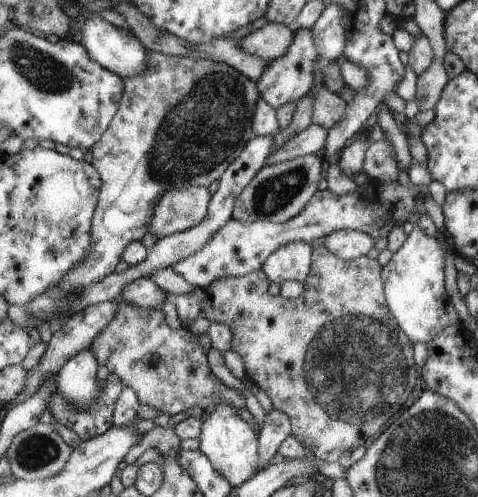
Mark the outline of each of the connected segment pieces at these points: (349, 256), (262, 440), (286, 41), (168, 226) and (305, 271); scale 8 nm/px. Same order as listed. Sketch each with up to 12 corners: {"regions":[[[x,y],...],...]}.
{"regions":[[[337,229],[324,238],[329,254],[350,261],[365,256],[375,239]],[[280,410],[264,416],[259,434],[259,460],[264,467],[277,458],[277,447],[290,434]],[[265,22],[240,38],[243,52],[268,64],[287,52],[295,31]],[[197,185],[169,189],[148,222],[158,239],[199,224],[211,196]],[[290,242],[260,269],[269,282],[302,283],[312,273],[312,247]]]}

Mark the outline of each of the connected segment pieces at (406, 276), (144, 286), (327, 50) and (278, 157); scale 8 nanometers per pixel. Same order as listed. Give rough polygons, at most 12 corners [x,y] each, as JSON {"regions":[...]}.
{"regions":[[[419,228],[381,269],[384,299],[415,343],[457,316],[443,288],[449,234]],[[150,278],[124,286],[118,299],[161,310],[166,297]],[[328,4],[311,26],[321,58],[335,62],[347,42],[343,9]],[[311,123],[283,146],[271,151],[264,164],[274,165],[317,152],[327,129]]]}

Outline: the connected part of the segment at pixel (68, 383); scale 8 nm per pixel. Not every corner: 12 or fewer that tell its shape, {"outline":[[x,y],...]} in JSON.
{"outline":[[84,348],[56,372],[54,383],[77,409],[96,398],[97,363]]}

